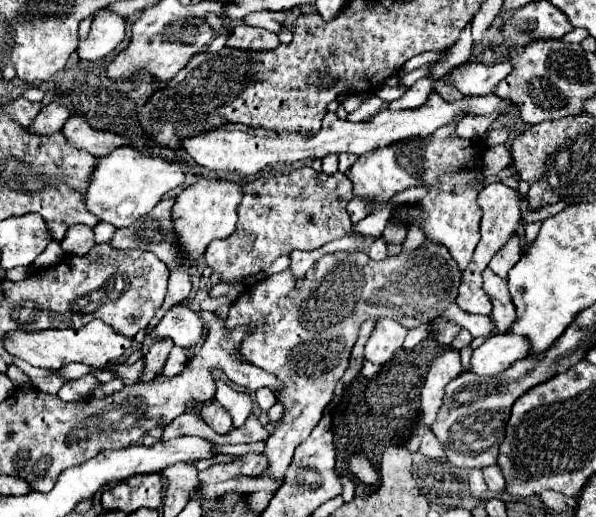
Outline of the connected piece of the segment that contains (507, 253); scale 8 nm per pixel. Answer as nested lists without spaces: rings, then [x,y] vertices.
[[[514,235],[514,237],[508,241],[508,245],[506,245],[498,255],[494,255],[494,259],[490,261],[488,267],[490,267],[498,277],[506,279],[506,277],[508,277],[508,271],[520,261],[520,257],[522,257],[520,237]]]

